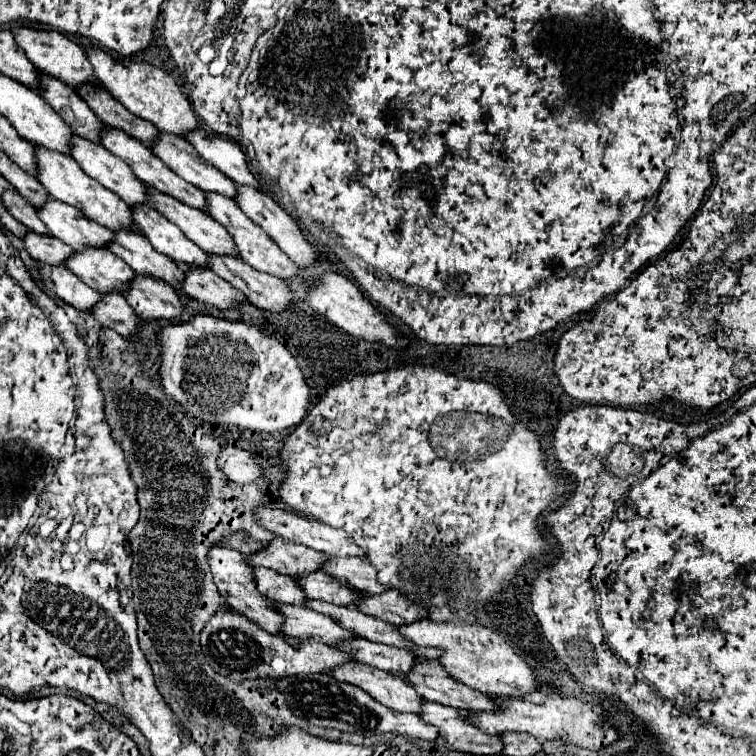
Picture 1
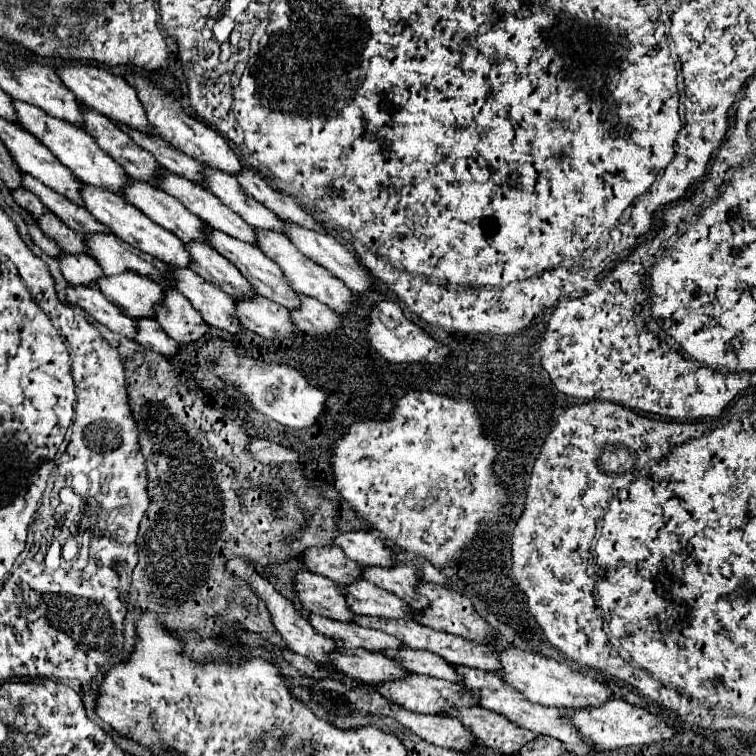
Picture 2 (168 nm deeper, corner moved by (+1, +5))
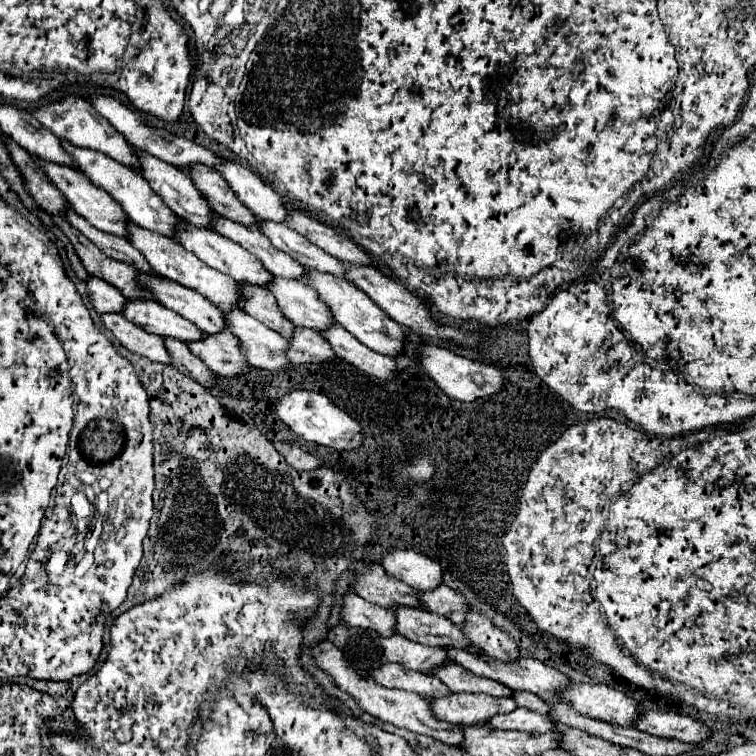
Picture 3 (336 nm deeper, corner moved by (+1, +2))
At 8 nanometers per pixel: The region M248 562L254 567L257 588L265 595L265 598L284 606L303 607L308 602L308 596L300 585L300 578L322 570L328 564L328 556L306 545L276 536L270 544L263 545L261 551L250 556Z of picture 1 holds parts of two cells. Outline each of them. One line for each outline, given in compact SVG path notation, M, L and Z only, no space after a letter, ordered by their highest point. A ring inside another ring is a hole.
M276 536L261 551L250 556L249 565L265 567L284 575L307 576L316 574L328 564L328 556L306 545L293 543Z
M254 567L256 584L265 598L284 606L306 606L308 596L298 576L284 575L265 567Z

